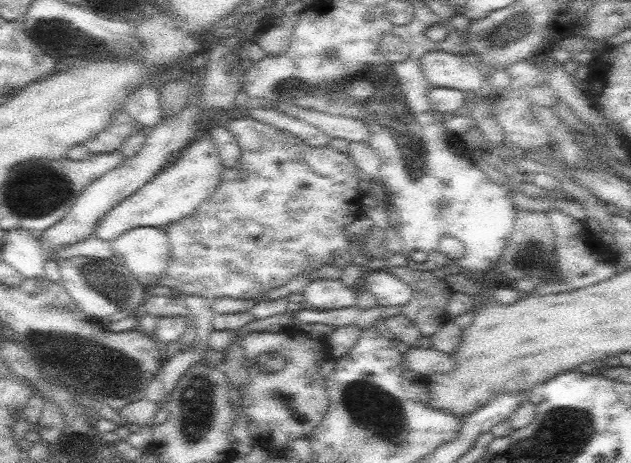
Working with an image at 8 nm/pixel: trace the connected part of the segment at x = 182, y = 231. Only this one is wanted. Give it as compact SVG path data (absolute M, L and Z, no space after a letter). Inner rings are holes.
M243 116L243 118L237 118L237 120L233 118L228 127L236 136L236 141L242 152L239 164L232 166L232 168L224 168L221 184L216 187L211 196L208 196L199 205L199 208L193 214L181 218L175 224L171 224L171 228L169 226L165 228L172 244L172 259L163 278L157 284L178 290L179 294L185 297L197 295L213 300L223 297L261 299L268 290L287 284L293 276L303 274L303 272L312 273L325 266L325 264L333 264L344 269L349 262L352 262L351 255L344 251L344 228L357 220L361 213L360 210L365 203L363 190L366 189L365 177L357 174L357 165L348 151L339 153L330 145L325 146L325 148L311 148L288 130L281 130L272 124L255 120L251 116Z

